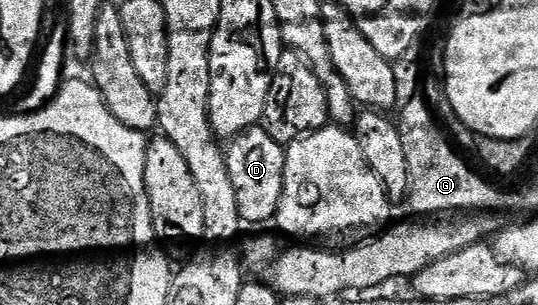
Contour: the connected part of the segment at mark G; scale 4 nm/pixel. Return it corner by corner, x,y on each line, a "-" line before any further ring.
417,95
401,106
396,119
398,130
403,140
404,155
407,156
410,191
406,197
406,203
412,207
413,214
430,216
433,213
443,213
445,210
458,209
492,209
495,211
507,208
507,197
500,193
499,189
488,183
464,161
466,160
439,130
436,131
431,121
434,120
433,112
429,104
422,99
423,96

